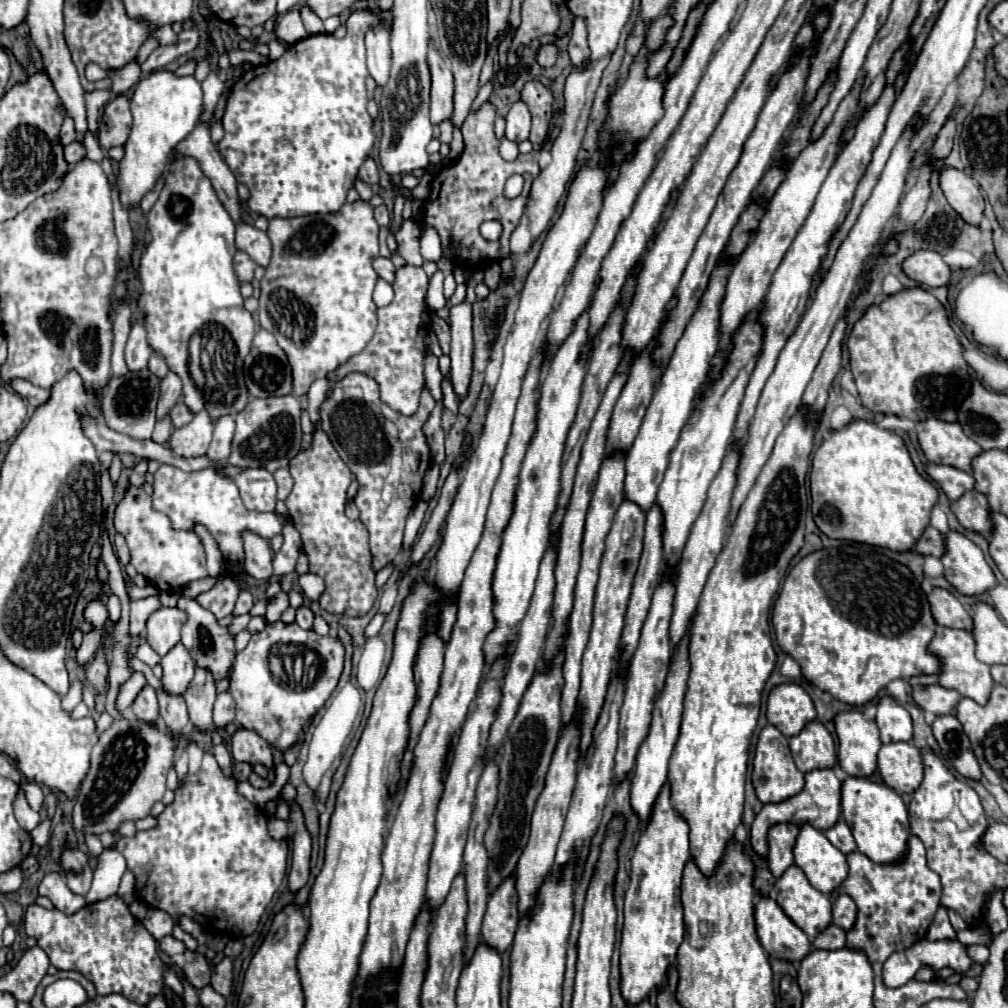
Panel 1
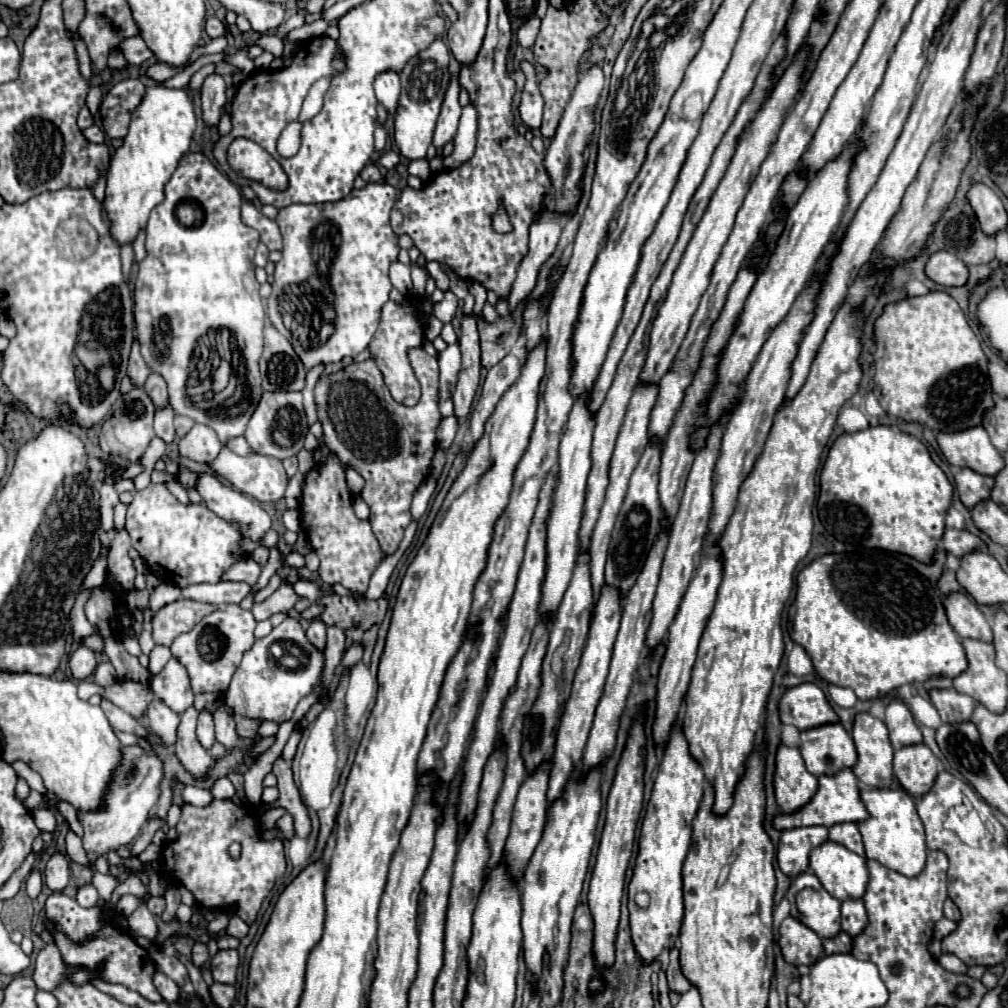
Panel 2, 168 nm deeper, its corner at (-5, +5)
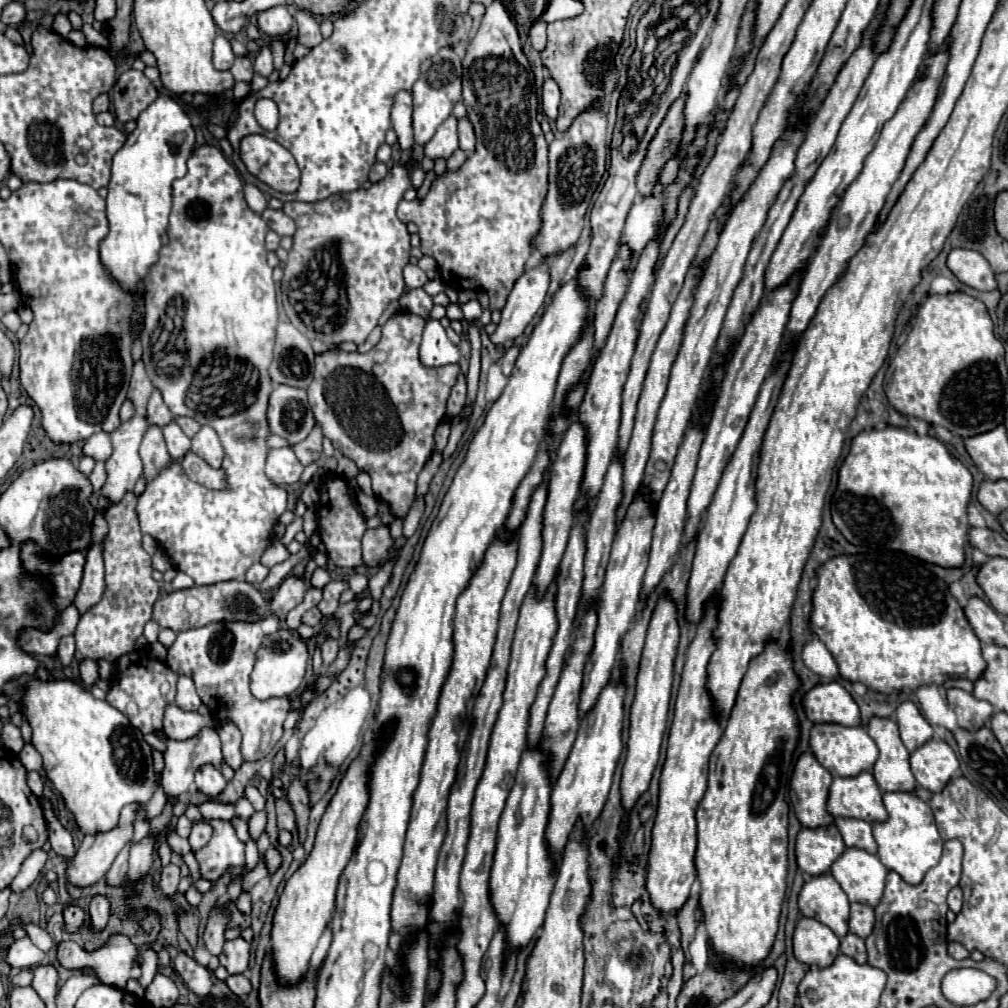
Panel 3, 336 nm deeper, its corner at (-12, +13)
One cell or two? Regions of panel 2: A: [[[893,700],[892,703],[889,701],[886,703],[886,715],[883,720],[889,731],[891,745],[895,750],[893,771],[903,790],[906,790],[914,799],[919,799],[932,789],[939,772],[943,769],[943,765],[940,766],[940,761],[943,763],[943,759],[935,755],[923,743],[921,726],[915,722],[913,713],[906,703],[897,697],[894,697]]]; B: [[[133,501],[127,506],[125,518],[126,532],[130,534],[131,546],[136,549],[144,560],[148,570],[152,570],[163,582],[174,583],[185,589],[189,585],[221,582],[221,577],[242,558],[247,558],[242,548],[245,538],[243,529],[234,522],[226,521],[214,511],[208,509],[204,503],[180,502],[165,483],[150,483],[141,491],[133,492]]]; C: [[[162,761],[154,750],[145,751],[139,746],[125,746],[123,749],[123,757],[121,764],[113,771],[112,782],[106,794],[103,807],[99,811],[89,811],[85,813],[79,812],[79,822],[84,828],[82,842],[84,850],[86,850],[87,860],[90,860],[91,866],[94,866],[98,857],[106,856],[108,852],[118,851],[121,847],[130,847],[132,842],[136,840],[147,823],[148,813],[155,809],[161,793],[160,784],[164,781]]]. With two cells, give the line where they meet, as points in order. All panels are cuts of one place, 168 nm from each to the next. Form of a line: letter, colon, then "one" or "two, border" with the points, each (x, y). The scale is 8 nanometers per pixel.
A: two, border (922, 743), (909, 744), (895, 750)
B: one
C: one

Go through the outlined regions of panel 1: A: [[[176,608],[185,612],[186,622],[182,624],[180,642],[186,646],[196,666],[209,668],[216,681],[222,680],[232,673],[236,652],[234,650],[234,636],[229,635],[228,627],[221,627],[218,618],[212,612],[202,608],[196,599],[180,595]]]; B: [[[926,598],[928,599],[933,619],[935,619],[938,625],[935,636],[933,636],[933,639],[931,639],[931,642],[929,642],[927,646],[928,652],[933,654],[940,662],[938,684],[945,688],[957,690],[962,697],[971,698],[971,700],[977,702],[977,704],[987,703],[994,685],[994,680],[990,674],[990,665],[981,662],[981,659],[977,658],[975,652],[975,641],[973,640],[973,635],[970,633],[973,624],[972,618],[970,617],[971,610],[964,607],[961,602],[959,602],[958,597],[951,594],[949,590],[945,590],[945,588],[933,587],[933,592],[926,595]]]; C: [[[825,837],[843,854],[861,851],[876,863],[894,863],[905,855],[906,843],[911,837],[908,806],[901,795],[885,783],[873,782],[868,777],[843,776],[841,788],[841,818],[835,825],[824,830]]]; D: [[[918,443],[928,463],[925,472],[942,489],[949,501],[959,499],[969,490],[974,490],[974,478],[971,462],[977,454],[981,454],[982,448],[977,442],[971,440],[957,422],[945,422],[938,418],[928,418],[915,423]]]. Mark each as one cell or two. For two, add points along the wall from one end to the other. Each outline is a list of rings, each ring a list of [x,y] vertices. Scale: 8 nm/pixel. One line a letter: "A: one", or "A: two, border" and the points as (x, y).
A: one
B: two, border (938, 626), (945, 625), (969, 631)
C: two, border (840, 818), (846, 823), (852, 833), (856, 849)
D: two, border (928, 463), (952, 465), (971, 473)

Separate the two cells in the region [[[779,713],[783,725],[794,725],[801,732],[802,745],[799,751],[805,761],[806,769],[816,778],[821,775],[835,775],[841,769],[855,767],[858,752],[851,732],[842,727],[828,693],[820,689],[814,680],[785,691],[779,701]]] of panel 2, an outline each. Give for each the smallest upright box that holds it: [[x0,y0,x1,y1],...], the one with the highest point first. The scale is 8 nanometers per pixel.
[[779,680,839,732],[800,723,858,776]]

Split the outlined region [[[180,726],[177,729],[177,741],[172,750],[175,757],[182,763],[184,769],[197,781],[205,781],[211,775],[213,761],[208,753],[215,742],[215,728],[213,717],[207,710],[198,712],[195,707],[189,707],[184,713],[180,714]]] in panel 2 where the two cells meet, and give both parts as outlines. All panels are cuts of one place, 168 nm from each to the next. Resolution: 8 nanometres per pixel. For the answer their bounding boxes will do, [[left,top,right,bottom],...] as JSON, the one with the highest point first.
[[172,707,213,781],[196,710,215,749]]

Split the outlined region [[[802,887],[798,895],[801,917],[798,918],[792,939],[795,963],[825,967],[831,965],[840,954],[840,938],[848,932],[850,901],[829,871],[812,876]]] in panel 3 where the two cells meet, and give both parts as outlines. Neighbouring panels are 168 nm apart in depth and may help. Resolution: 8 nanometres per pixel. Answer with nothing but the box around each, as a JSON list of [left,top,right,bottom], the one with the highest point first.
[[798,872,850,938],[792,916,840,968]]

